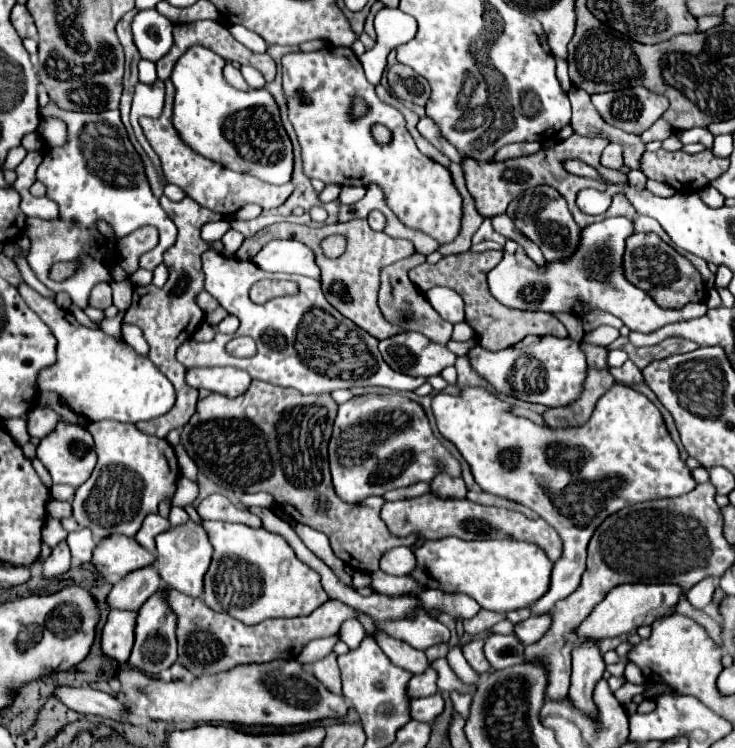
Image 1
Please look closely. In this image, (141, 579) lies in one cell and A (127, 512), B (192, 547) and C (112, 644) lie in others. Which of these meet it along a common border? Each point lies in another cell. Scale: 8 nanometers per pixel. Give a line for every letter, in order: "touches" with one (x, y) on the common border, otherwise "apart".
A: apart
B: touches (158, 574)
C: touches (123, 610)

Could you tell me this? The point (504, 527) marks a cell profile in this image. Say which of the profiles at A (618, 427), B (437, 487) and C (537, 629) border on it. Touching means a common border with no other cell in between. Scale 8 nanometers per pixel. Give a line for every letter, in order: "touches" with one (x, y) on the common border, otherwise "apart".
A: touches (556, 533)
B: touches (444, 498)
C: apart

